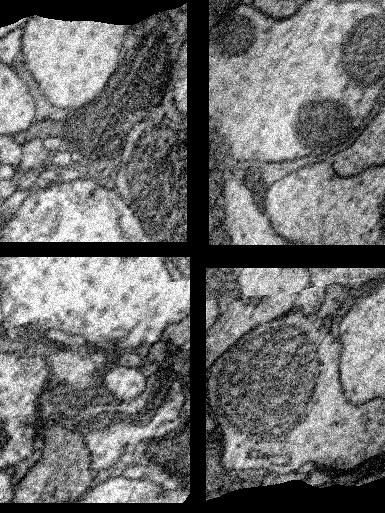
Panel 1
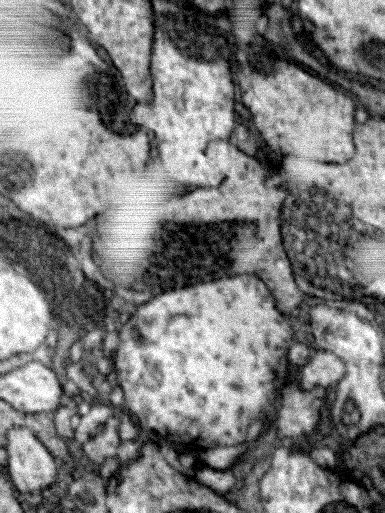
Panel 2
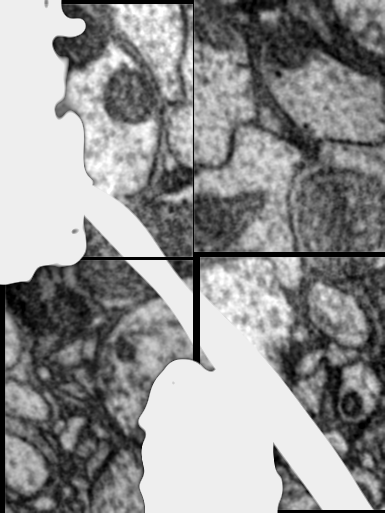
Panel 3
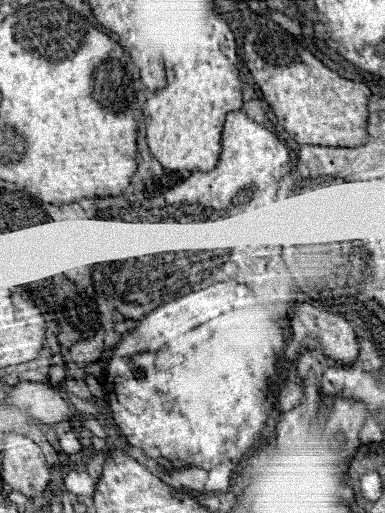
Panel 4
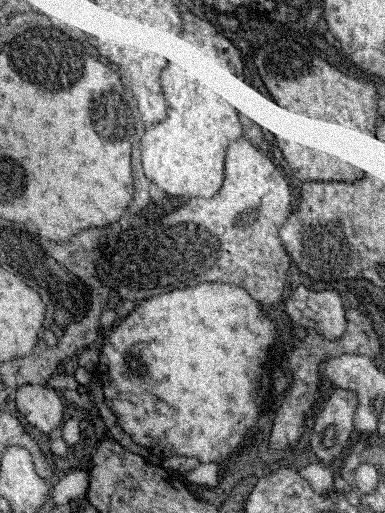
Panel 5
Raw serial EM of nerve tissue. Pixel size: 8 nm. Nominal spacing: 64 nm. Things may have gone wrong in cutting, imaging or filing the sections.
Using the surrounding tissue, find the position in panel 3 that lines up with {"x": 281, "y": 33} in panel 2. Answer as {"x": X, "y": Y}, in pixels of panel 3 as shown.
{"x": 307, "y": 21}

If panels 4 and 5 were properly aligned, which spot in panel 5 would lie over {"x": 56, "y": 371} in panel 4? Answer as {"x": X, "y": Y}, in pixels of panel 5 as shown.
{"x": 50, "y": 365}

